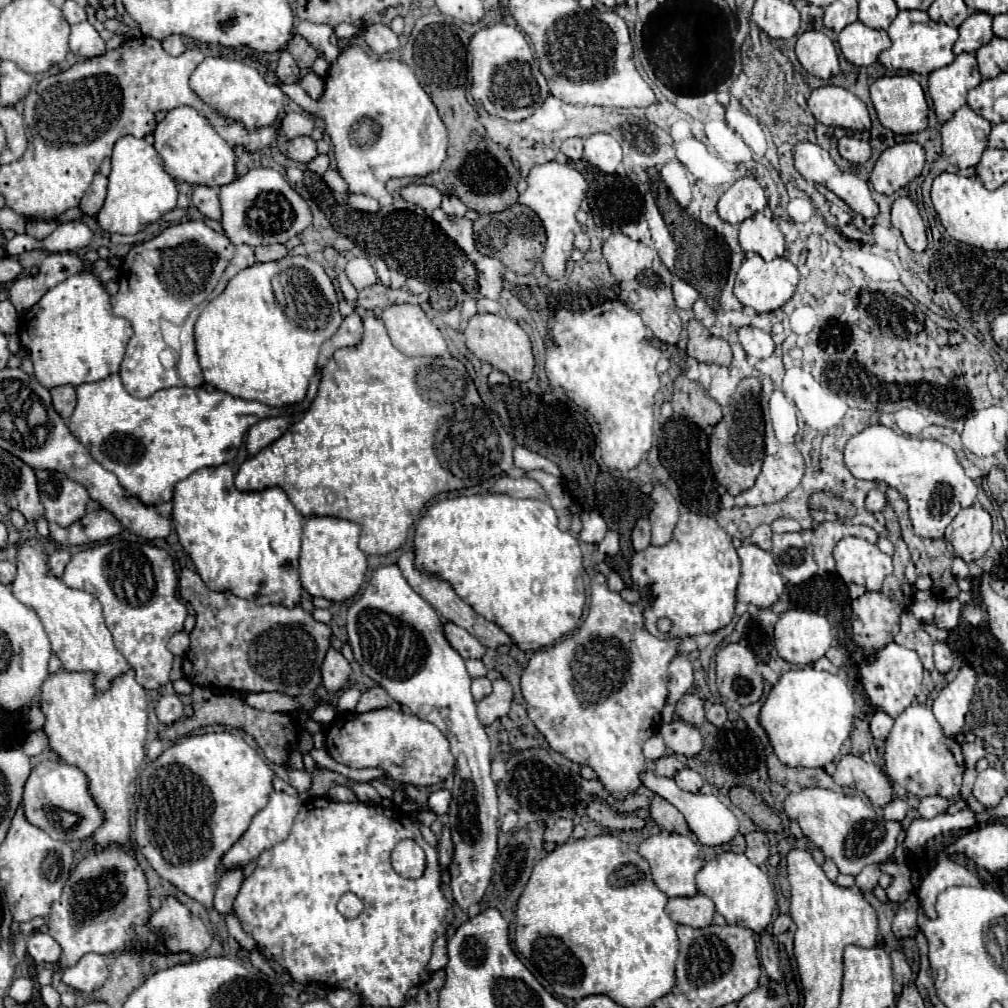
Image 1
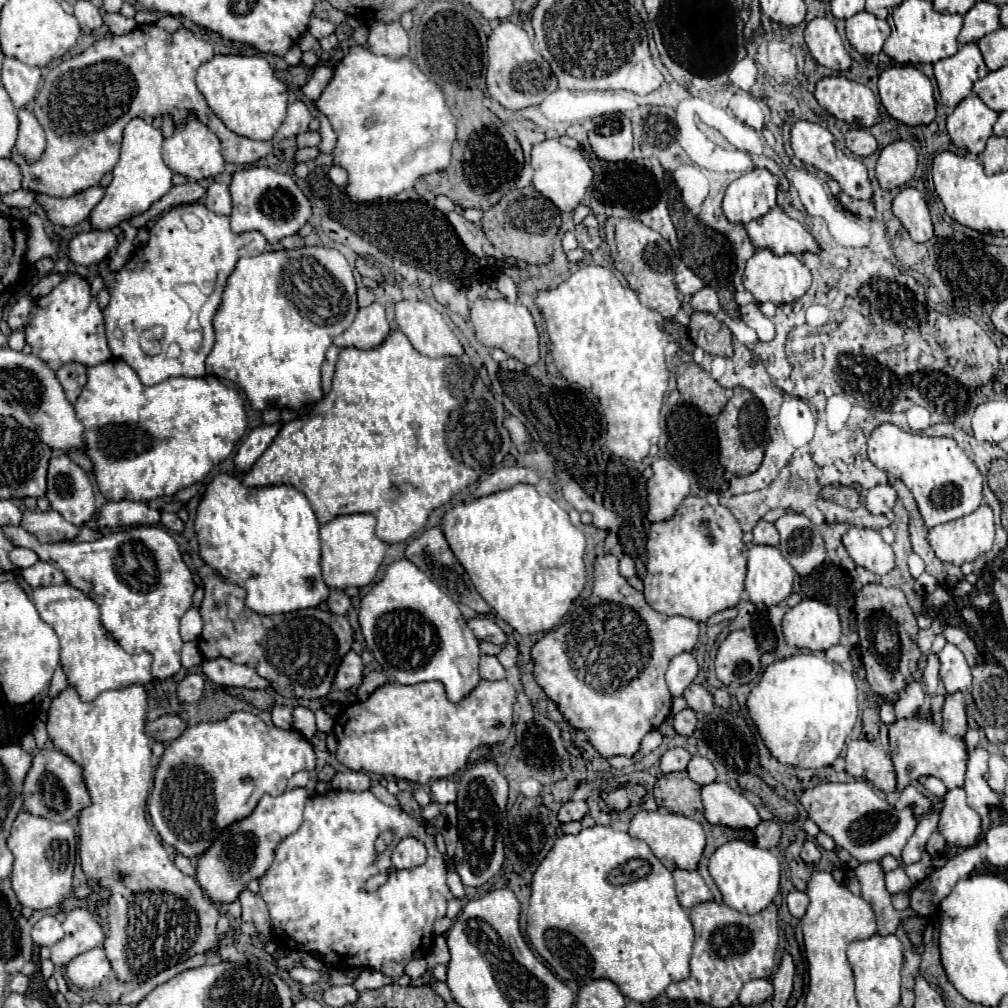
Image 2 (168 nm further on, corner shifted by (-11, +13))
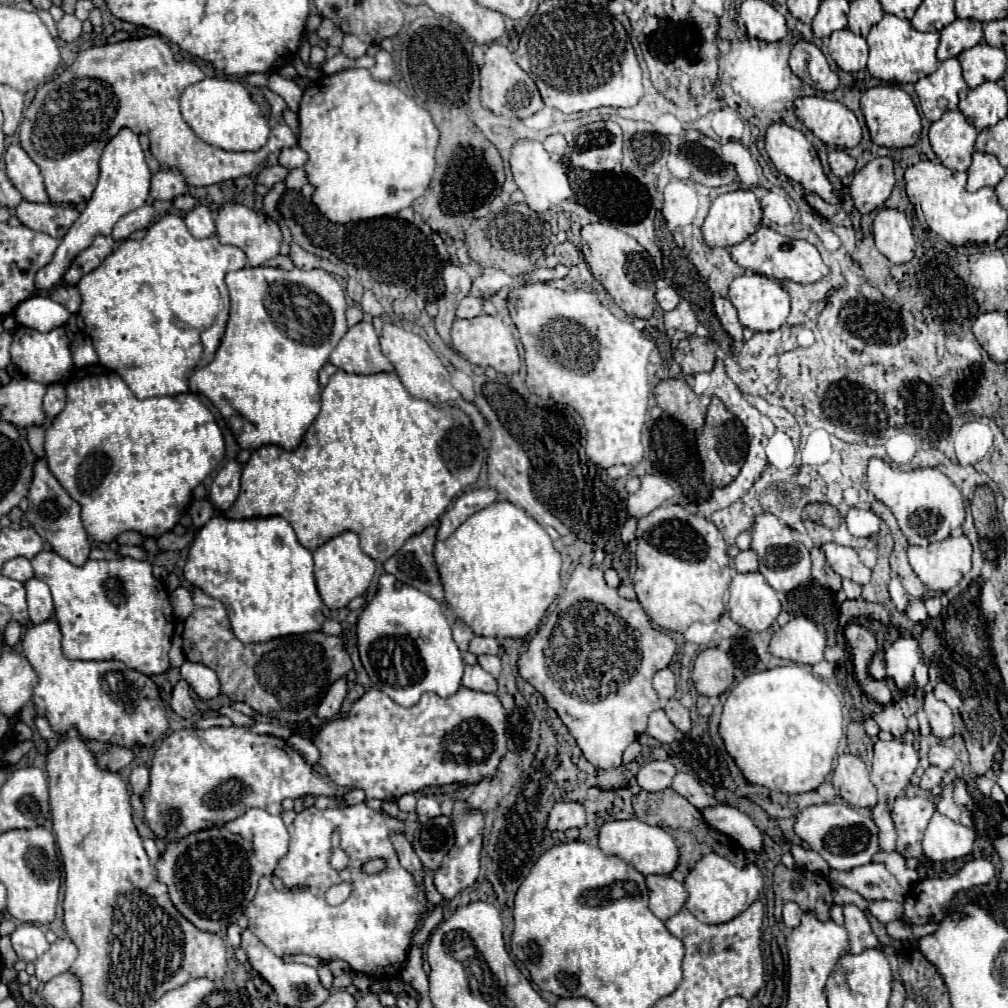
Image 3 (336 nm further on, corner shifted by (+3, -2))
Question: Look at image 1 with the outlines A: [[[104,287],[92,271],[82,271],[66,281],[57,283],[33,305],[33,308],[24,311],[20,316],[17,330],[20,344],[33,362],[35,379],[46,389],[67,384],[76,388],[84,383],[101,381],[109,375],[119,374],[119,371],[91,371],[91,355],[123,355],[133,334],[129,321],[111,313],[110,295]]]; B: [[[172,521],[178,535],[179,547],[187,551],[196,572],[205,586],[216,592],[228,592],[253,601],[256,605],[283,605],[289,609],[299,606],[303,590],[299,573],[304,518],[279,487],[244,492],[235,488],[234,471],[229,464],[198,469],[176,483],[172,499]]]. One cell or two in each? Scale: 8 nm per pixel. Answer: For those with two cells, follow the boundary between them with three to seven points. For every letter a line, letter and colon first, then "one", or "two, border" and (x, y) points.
A: one
B: one

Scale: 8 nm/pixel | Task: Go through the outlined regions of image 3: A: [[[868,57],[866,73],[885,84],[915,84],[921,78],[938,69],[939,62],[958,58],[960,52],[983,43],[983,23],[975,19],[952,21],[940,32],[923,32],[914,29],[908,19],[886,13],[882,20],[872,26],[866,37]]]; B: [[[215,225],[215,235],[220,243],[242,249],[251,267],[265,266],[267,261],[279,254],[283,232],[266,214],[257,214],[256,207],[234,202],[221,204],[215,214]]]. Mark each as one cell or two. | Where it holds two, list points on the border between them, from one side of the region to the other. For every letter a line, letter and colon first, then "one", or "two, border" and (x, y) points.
A: two, border (939, 32), (935, 51), (938, 62)
B: one

